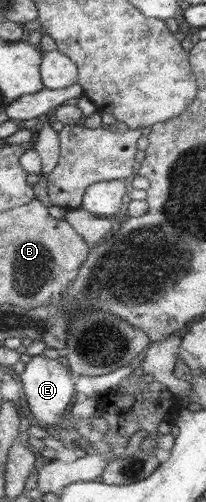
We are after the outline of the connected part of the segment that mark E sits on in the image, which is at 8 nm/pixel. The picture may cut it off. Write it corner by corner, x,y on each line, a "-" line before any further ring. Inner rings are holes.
39,354
28,359
28,365
20,377
26,402
37,421
45,423
47,426
59,425
72,405
71,401
76,392
76,375
67,367
63,367
59,361
47,359
45,355

